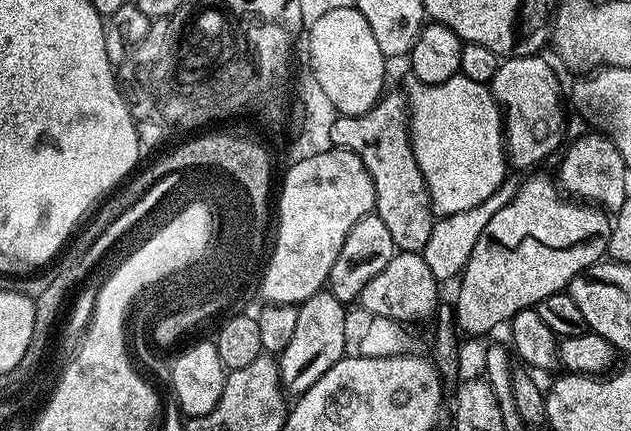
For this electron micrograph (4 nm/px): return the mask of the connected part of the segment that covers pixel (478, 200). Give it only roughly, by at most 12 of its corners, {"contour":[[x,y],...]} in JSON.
{"contour":[[458,74],[407,88],[437,216],[509,174],[502,107]]}

